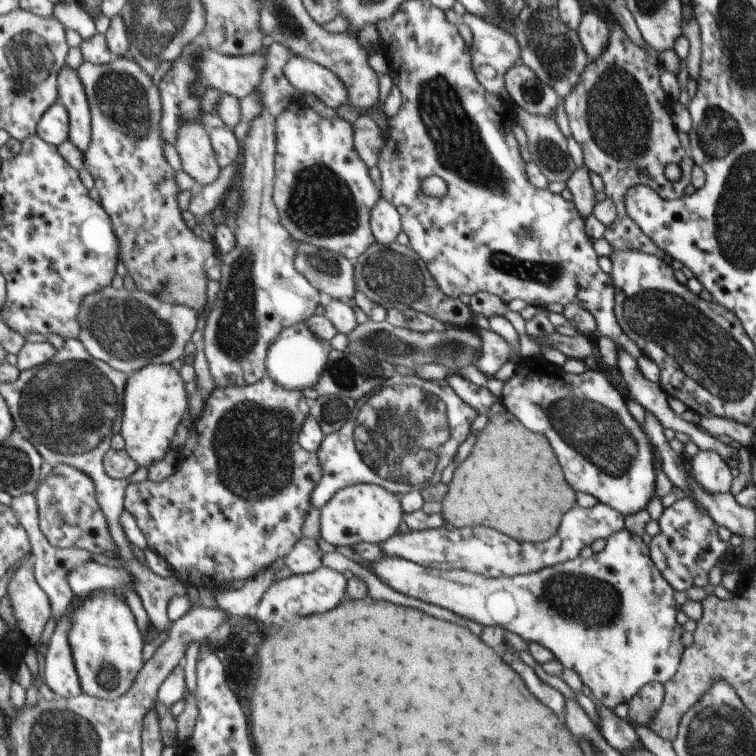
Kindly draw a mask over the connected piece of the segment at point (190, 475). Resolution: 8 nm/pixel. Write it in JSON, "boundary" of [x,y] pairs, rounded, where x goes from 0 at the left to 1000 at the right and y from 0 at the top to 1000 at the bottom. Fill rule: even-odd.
{"boundary":[[[353,495],[339,508],[323,509],[321,512],[306,511],[299,513],[286,512],[272,528],[269,546],[257,557],[255,567],[262,577],[262,593],[259,599],[243,606],[233,618],[228,628],[213,638],[201,638],[197,634],[181,639],[173,639],[167,644],[167,673],[180,685],[180,690],[189,704],[194,722],[206,733],[214,735],[225,746],[234,766],[247,775],[258,778],[295,779],[310,769],[324,769],[337,763],[345,754],[357,751],[366,738],[377,737],[389,725],[389,721],[399,712],[399,693],[410,677],[411,653],[417,642],[425,634],[427,622],[419,602],[419,597],[407,598],[394,585],[394,575],[401,557],[407,552],[409,538],[405,525],[394,515],[380,515]]]}

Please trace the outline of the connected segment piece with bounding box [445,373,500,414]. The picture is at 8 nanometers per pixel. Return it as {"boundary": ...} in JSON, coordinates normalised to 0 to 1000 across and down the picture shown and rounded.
{"boundary":[[[606,493],[593,496],[589,504],[601,515],[601,519],[608,524],[616,534],[620,534],[632,548],[643,548],[653,532],[661,532],[655,526],[643,512],[618,504]]]}

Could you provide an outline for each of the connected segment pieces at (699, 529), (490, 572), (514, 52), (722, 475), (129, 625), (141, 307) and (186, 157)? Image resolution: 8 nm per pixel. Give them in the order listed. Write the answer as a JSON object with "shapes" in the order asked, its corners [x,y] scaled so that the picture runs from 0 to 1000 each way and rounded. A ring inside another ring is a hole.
{"shapes":[[[[910,656],[901,661],[894,661],[886,671],[878,671],[876,683],[873,683],[870,690],[874,698],[866,710],[862,710],[858,722],[860,738],[865,742],[868,751],[873,755],[873,759],[878,763],[878,767],[892,780],[910,780],[915,776],[934,776],[937,770],[937,758],[955,738],[955,733],[960,730],[963,722],[952,712],[950,704],[950,694],[942,688],[942,684],[937,680],[931,680],[922,667]]],[[[788,665],[783,672],[761,669],[746,680],[735,706],[722,717],[689,718],[681,712],[656,704],[643,694],[606,698],[595,692],[573,700],[524,705],[503,721],[508,737],[529,737],[560,750],[579,754],[622,755],[647,766],[661,762],[676,763],[712,757],[750,741],[762,738],[770,725],[780,722],[786,714],[808,710],[827,698],[827,683],[799,665]]],[[[624,17],[614,19],[608,22],[608,28],[616,30],[624,40],[627,56],[620,66],[630,103],[644,120],[660,128],[673,127],[668,115],[667,98],[677,86],[688,83],[689,61],[685,52],[679,46],[679,42],[673,44],[656,33],[649,33]]],[[[923,597],[910,608],[913,630],[937,652],[958,653],[967,647],[970,636],[966,618],[944,597]]],[[[130,780],[106,791],[110,796],[94,815],[97,827],[91,836],[91,851],[97,862],[107,911],[111,917],[131,925],[142,927],[157,925],[173,913],[184,894],[184,889],[193,881],[188,869],[188,857],[190,857],[193,844],[185,836],[180,816],[175,812],[172,803],[159,791],[151,788],[148,782]]],[[[146,378],[116,390],[108,401],[110,407],[103,418],[108,442],[103,450],[126,475],[136,476],[151,489],[168,495],[183,492],[197,481],[225,481],[234,474],[241,474],[245,470],[243,458],[251,452],[254,440],[266,429],[261,413],[251,406],[208,397],[206,390],[185,382],[173,386],[165,381],[156,384]]],[[[245,161],[234,175],[231,190],[246,226],[259,241],[280,243],[291,230],[292,220],[286,209],[276,175],[267,164]]]]}

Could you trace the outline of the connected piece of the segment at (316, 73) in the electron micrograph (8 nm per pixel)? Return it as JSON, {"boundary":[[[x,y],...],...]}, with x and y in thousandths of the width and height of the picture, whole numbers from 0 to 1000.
{"boundary":[[[386,74],[376,86],[376,101],[393,120],[410,120],[439,143],[462,138],[462,122],[439,91],[402,75]]]}

